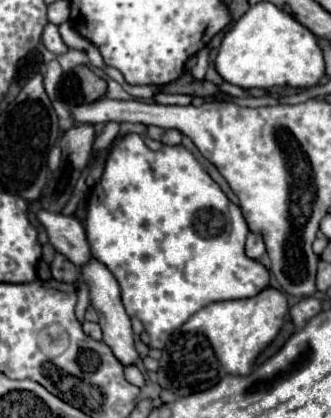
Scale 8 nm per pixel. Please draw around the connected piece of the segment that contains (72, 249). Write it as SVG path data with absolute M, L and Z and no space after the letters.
M39 210L37 220L47 230L51 246L63 256L67 256L75 266L83 266L91 258L85 230L73 216Z

